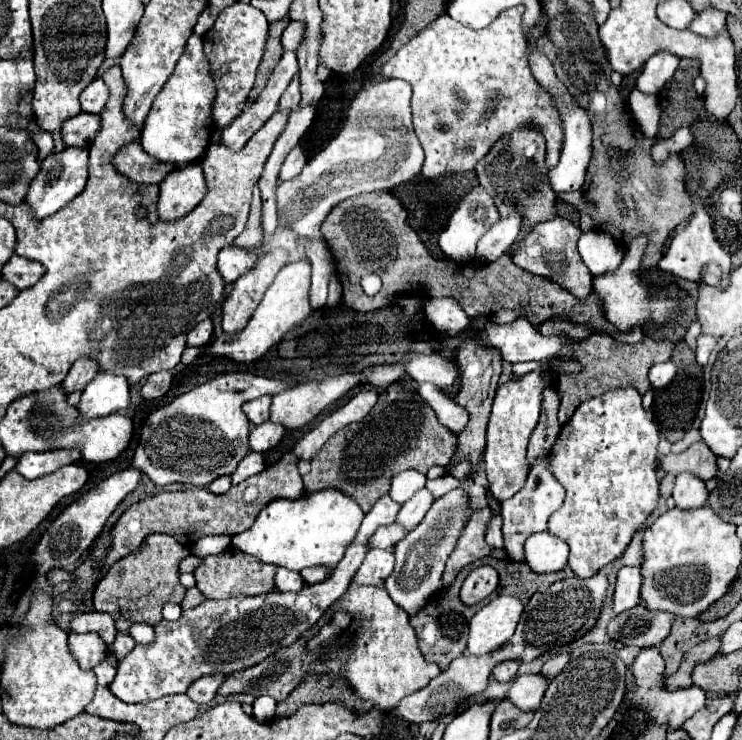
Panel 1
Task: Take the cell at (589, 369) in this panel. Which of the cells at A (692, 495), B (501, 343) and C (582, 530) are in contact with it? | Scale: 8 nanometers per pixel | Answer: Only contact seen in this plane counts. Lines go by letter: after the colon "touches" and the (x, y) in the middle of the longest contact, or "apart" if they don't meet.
A: apart
B: touches (564, 346)
C: touches (600, 395)

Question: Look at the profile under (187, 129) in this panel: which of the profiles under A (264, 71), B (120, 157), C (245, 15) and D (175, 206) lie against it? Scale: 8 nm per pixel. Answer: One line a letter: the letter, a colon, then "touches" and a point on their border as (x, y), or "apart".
A: apart
B: touches (154, 157)
C: touches (213, 81)
D: touches (187, 164)

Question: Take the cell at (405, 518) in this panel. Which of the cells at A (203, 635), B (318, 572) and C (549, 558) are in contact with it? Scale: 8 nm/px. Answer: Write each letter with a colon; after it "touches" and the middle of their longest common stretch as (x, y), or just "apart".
A: touches (398, 511)
B: apart
C: apart

